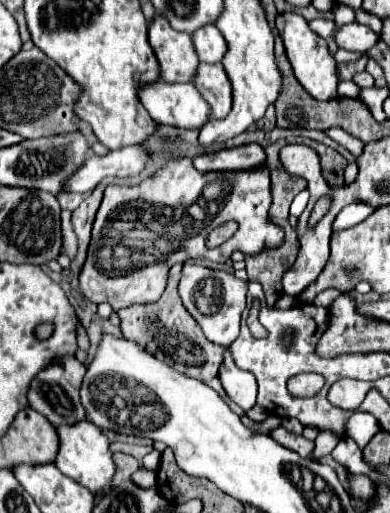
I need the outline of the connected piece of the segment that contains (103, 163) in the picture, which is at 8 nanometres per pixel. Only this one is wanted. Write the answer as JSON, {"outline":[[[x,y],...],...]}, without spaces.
{"outline":[[[141,145],[123,147],[107,153],[105,157],[91,155],[83,167],[67,181],[67,191],[71,193],[91,193],[105,177],[133,177],[147,167],[147,151]]]}

